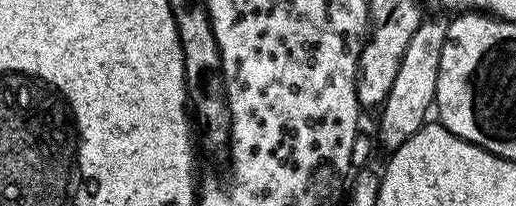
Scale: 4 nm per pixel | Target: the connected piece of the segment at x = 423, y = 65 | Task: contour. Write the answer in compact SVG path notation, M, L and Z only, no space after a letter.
M423 20L416 28L416 33L408 42L404 50L404 57L400 62L400 69L396 79L392 82L392 89L386 96L386 102L380 106L378 119L378 137L386 151L393 151L412 139L416 131L420 131L427 124L429 115L435 108L434 96L436 83L440 79L440 55L444 55L444 39L446 38L447 22Z

